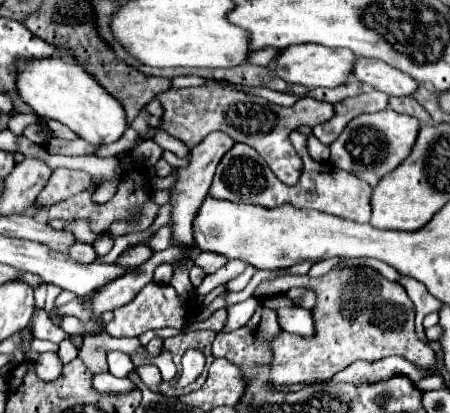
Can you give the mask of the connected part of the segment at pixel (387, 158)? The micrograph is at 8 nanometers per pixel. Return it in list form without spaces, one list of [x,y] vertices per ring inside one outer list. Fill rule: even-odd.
[[[389,109],[357,115],[355,119],[351,119],[347,123],[347,127],[341,131],[341,135],[329,145],[331,147],[331,161],[335,167],[357,175],[359,179],[367,181],[371,187],[377,187],[377,183],[387,173],[397,169],[409,157],[409,153],[415,145],[419,127],[421,127],[419,119],[415,119],[411,115],[399,115]]]

